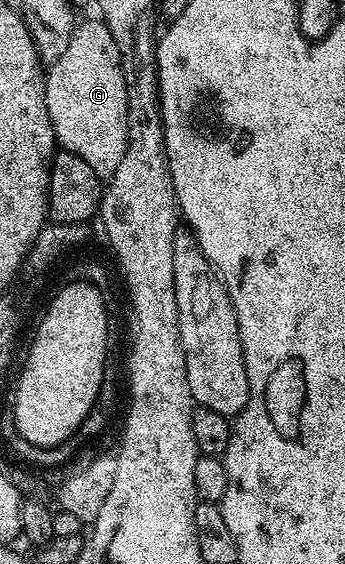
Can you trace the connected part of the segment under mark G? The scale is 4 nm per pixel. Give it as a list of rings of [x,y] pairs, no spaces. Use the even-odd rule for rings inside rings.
[[[81,20],[70,35],[70,43],[63,55],[58,55],[54,64],[47,66],[44,79],[44,98],[54,127],[57,146],[65,153],[78,155],[98,175],[101,182],[111,181],[114,171],[122,164],[128,142],[128,103],[126,99],[126,79],[120,66],[120,52],[103,20]]]

